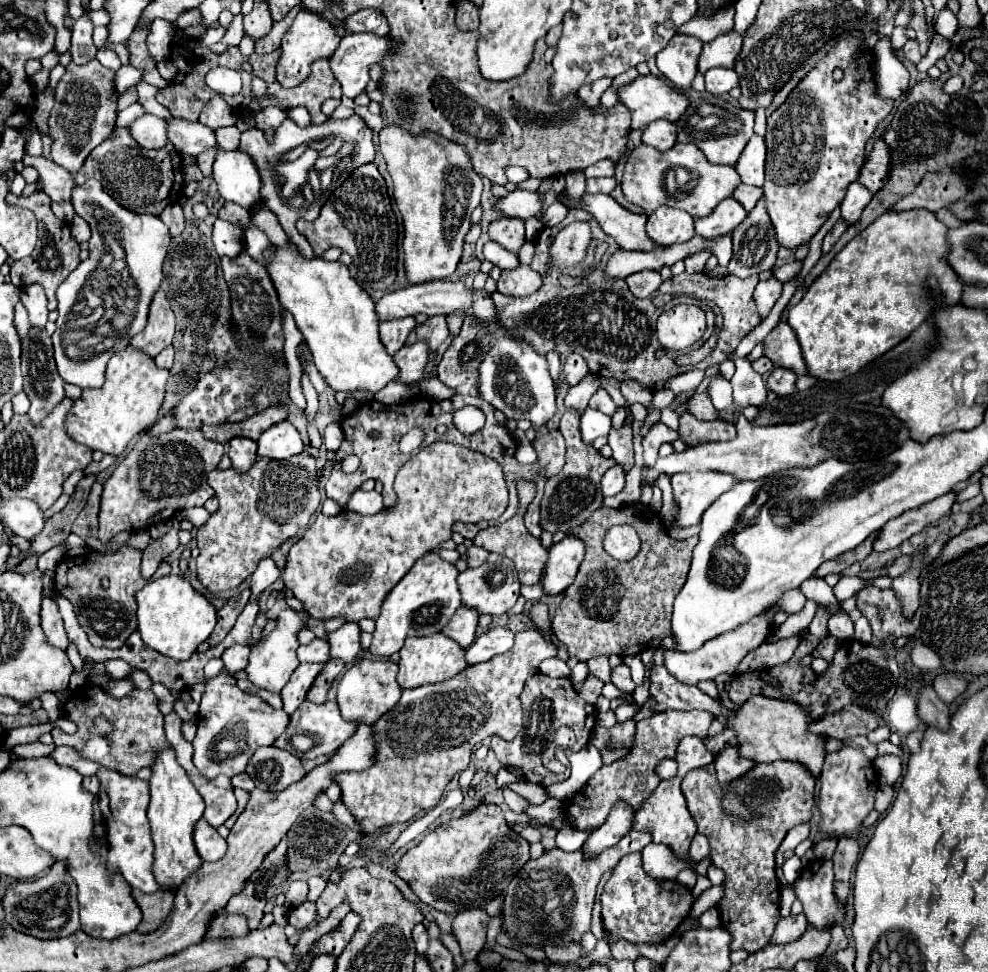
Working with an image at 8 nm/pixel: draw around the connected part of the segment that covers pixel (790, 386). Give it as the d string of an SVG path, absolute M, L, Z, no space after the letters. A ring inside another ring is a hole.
M777 367L771 377L767 379L767 385L771 391L775 391L777 395L791 395L797 391L795 387L795 381L797 381L797 375L789 369L783 369L783 367Z

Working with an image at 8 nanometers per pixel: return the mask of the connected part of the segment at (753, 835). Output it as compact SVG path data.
M775 761L769 765L755 765L747 771L747 775L733 781L731 787L735 787L743 805L759 817L737 819L723 811L725 787L719 785L713 763L691 769L681 783L687 807L697 821L699 833L703 833L711 843L711 861L725 871L723 897L717 903L717 909L721 913L721 927L731 935L729 947L731 951L743 949L747 953L755 953L769 943L775 925L781 919L781 883L775 873L775 853L791 827L811 819L815 779L799 763Z

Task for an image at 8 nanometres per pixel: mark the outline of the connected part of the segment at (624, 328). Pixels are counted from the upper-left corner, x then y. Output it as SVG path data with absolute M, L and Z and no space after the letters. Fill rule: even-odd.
M597 225L593 229L593 241L607 241L609 251L603 257L603 267L593 273L593 281L573 289L565 289L559 285L559 279L553 277L553 271L547 273L543 287L539 293L517 299L507 297L503 293L493 293L493 305L497 311L497 319L501 327L513 339L523 339L531 345L539 355L547 355L549 351L557 353L581 353L589 363L591 373L599 377L613 377L617 381L635 379L641 385L657 391L667 385L667 381L675 375L691 371L689 367L681 367L675 363L675 355L667 353L657 337L655 337L655 305L651 299L637 299L629 289L625 279L607 279L603 269L607 259L619 251L619 245L601 231Z

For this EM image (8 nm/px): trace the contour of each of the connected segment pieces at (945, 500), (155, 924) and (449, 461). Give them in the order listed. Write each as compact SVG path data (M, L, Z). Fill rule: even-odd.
M951 491L951 493L945 493L945 495L941 495L929 503L923 503L917 509L905 511L903 515L891 519L891 523L887 523L881 529L881 535L875 541L873 549L875 551L887 551L887 549L899 547L901 541L909 539L911 535L923 531L927 525L933 525L941 517L949 515L953 505L955 505L955 499L957 499L957 493Z
M133 891L133 897L143 913L143 921L137 927L137 933L153 933L157 931L163 921L169 917L173 909L173 893L171 891L157 891L157 893L143 893L143 891Z
M437 441L429 447L423 447L401 467L401 471L395 477L395 493L397 503L391 509L379 511L375 515L341 511L329 517L319 513L315 523L291 547L281 577L285 587L291 589L299 601L303 601L311 617L317 619L345 617L347 621L379 617L381 605L389 591L399 583L399 579L403 579L403 575L413 567L413 563L421 555L425 555L431 549L437 549L439 543L451 539L451 527L455 521L463 523L479 523L473 519L493 521L507 507L507 485L499 463L471 449L445 441Z

